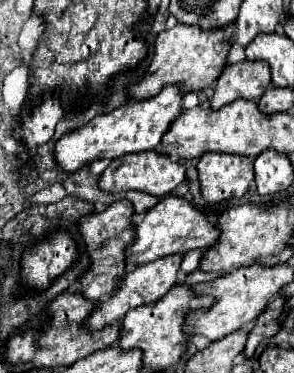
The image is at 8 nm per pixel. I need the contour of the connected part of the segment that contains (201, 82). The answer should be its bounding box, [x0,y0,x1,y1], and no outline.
[129,23,231,99]

